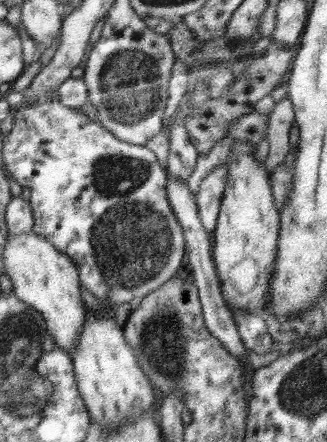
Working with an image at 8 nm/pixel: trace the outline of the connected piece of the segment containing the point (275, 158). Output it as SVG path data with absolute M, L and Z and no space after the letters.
M288 98L279 101L268 116L266 138L270 151L266 157L265 168L269 175L275 170L275 166L279 166L288 155L291 127L295 125L294 118L292 104Z

